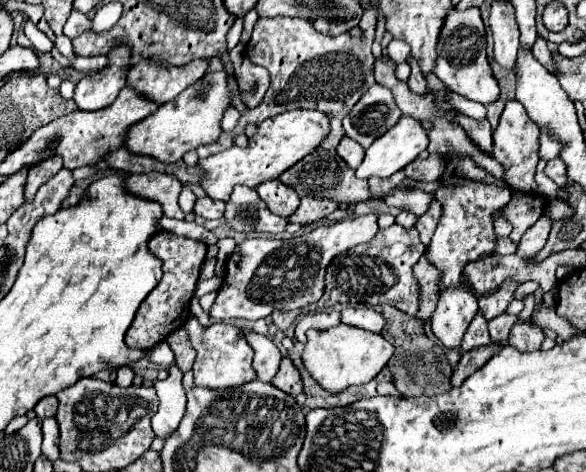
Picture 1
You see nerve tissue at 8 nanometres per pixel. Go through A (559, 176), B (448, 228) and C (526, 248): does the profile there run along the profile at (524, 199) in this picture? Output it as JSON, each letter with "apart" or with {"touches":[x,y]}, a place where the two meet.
{"A":"apart","B":{"touches":[502,206]},"C":{"touches":[531,226]}}

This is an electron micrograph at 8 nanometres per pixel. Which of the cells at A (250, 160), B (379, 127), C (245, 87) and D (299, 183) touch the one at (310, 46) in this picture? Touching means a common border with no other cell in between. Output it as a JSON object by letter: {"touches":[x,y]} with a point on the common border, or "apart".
{"A":{"touches":[304,108]},"B":{"touches":[353,107]},"C":{"touches":[263,67]},"D":{"touches":[327,148]}}

